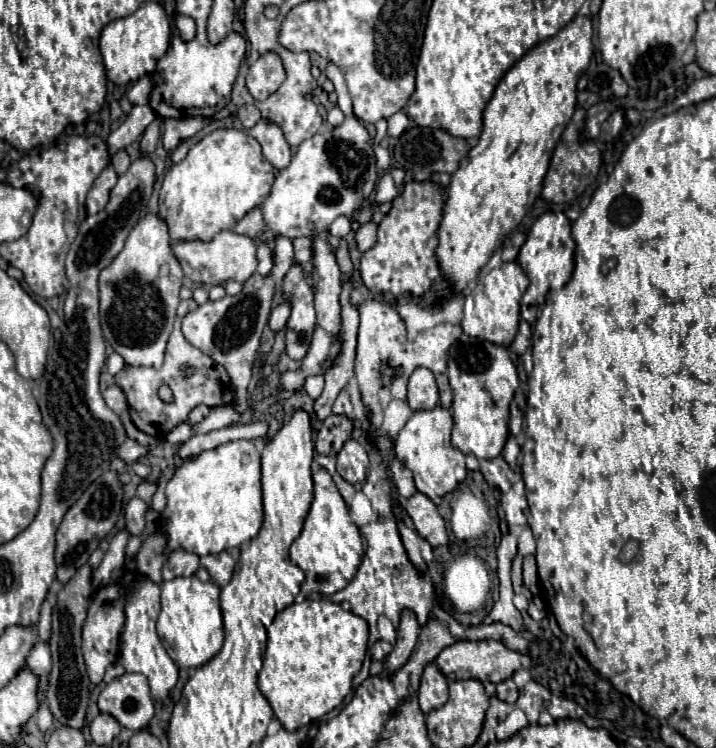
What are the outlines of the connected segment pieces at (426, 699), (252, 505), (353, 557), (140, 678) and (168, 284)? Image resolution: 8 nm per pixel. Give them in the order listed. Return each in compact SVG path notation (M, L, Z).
M431 662L427 664L423 678L421 678L421 688L419 688L419 706L425 714L429 714L433 708L439 708L447 702L449 690L447 690L447 680L439 672L437 664Z
M235 440L221 444L213 450L199 454L197 458L185 460L167 482L167 508L163 510L161 518L161 532L167 534L167 554L175 548L189 550L197 556L205 554L219 554L223 550L231 550L249 542L257 536L263 524L263 504L261 504L261 454L257 452L255 444L249 440Z
M319 468L313 474L313 502L311 510L305 518L305 526L301 536L291 544L289 556L291 562L297 564L305 572L305 582L311 586L313 592L331 596L343 590L351 578L355 576L361 558L363 558L363 536L355 522L349 516L347 504L341 498L331 474L325 468Z
M123 674L109 682L99 696L99 710L115 716L121 726L141 730L155 714L149 682L143 674Z
M159 214L143 216L135 224L135 228L129 232L125 248L99 274L99 300L101 300L99 316L101 316L103 338L113 346L113 350L117 354L123 356L127 366L161 368L165 344L167 344L169 334L173 330L175 310L179 306L181 282L183 282L183 270L181 270L177 258L173 256L167 224L163 222L163 218Z

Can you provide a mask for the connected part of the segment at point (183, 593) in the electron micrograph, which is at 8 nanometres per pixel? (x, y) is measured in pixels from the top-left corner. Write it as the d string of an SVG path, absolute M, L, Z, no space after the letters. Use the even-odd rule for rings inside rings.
M195 576L163 582L163 608L157 618L157 634L180 669L199 668L223 646L223 618L219 608L221 588L215 582L201 582Z

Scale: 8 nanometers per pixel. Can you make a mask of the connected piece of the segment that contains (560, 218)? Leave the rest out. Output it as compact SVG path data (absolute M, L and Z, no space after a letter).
M547 211L539 216L529 234L525 244L519 250L517 262L529 276L531 284L523 294L523 304L533 308L543 308L545 298L549 290L561 288L573 274L573 254L575 254L575 242L571 238L571 222L565 218L563 212Z

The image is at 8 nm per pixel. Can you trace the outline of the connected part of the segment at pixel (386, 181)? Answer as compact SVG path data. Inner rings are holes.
M387 172L387 174L379 180L379 186L377 186L377 192L375 192L375 202L377 202L377 204L391 202L397 194L399 194L399 192L397 192L393 180L391 180L391 174Z

